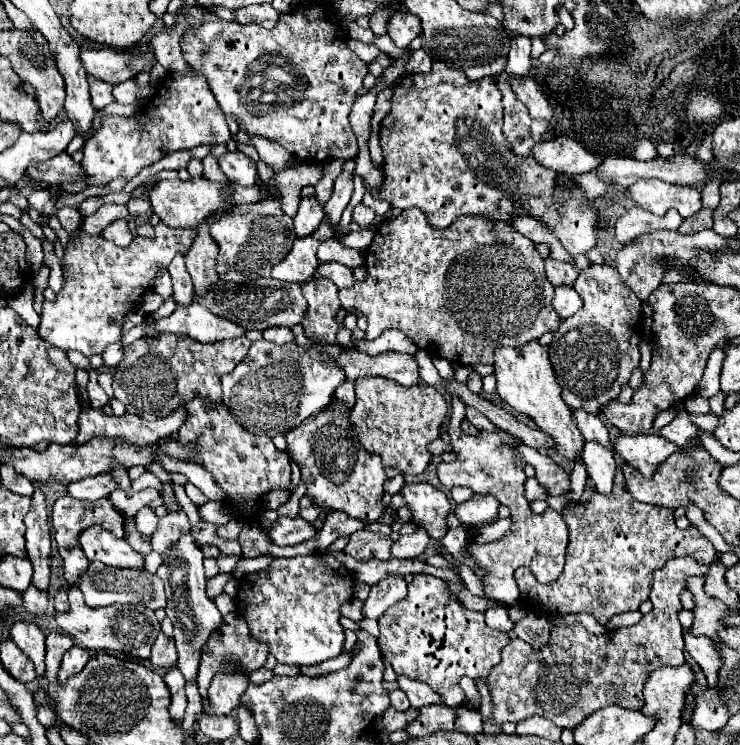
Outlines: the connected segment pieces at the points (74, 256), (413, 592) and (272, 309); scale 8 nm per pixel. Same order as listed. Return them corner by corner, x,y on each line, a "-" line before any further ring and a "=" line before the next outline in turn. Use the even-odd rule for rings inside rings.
160,222
154,240
136,238
126,248
120,248
102,236
88,236
80,230
72,236
74,242
70,242
64,252
66,284
54,302
44,300
38,336
50,346
66,352
76,350
90,358
102,354
110,342
122,338
120,326
126,312
130,312
138,298
154,286
156,268
166,268
176,252
186,252
186,248
190,248
194,230
178,230
=
414,574
414,580
408,584
408,596
390,606
378,622
378,648
384,662
388,662
396,674
430,684
446,696
446,706
452,708
464,702
464,692
458,686
460,678
488,676
500,660
500,650
510,640
508,634
488,628
484,614
464,608
450,596
444,580
428,574
=
218,278
214,286
208,288
208,294
194,294
194,302
202,304
212,314
226,318
230,322
240,324
244,330
266,330
270,326
294,326
300,324
302,312
306,310
304,296
300,292
300,284
286,284
274,278
254,278
244,284
234,280

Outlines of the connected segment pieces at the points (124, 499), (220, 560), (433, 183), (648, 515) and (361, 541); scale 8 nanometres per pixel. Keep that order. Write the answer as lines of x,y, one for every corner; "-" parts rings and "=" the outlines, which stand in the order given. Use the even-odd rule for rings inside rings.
146,488
140,492
134,490
114,490
110,494
110,502
116,506
116,510
120,510
126,516
136,516
136,512
144,506
148,506
152,500
156,500
160,494
154,488
=
243,554
240,556
220,556
217,558
217,564
222,572
230,573
234,569
239,559
243,557
=
434,62
428,74
404,74
396,86
392,86
392,108
386,118
380,122
380,146
384,152
384,182
380,188
370,190
374,198
386,200
396,208
418,206
426,212
434,228
450,226
458,216
480,214
490,216
498,222
508,222
514,214
530,214
544,220
558,240
564,244
568,254
574,258
574,266
584,272
592,266
588,252
596,246
596,220
598,214
586,206
586,198
578,190
572,192
572,198
566,204
554,204
552,188
556,182
556,172
536,164
534,159
522,162
512,154
510,144
502,132
502,100
496,80
492,76
470,82
462,70
448,68
442,62
-
468,137
482,137
485,150
468,150
=
616,468
614,474
614,488
610,494
600,494
594,490
594,494
588,498
588,502
582,506
578,502
572,502
564,512
562,512
568,530
570,530
570,542
566,550
566,564
564,572
554,580
552,584
538,584
538,580
532,576
530,570
516,570
514,578
520,588
520,600
524,604
532,604
534,610
542,614
592,614
598,624
606,624
614,614
628,612
628,610
638,610
640,602
648,600
650,596
650,586
652,586
652,572
662,568
668,560
676,556
690,556
700,564
712,564
716,560
716,550
714,546
698,532
698,530
680,530
674,524
672,512
666,508
642,504
630,496
624,484
624,472
622,468
=
358,530
350,534
350,542
344,548
344,552
364,562
370,558
390,560
390,546
392,546
390,536
384,536
380,532
370,532
370,530

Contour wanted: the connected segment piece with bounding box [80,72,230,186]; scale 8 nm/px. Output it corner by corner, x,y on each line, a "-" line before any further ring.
200,72
172,73
160,81
155,95
136,116
106,116
102,120
100,132
92,134
82,148
84,158
80,166
90,186
110,184
112,180
130,182
142,168
152,166
170,152
194,148
198,144
226,144
228,140
230,130
224,112
218,108
206,78

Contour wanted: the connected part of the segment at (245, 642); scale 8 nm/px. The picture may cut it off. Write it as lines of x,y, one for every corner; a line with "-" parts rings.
230,612
226,616
222,616
222,624
212,632
206,648
202,650
202,662
200,662
200,672
198,672
198,688
200,688
200,694
202,698
208,694
208,686
210,686
210,680
214,678
214,674
220,670
220,664
224,658
230,658
234,660
238,666
246,668
248,672
260,668
264,662
266,662
266,656
268,656
268,644
260,642
260,640
254,640
246,620
242,620
242,614
240,612

